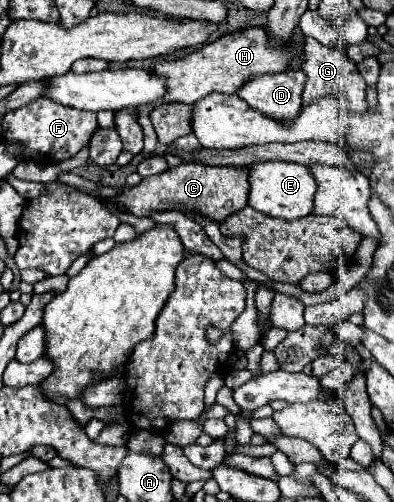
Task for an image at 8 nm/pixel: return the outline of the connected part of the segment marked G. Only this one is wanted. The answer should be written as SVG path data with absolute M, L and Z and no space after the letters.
M306 37L302 59L304 61L302 61L300 69L306 73L306 83L304 83L304 91L302 91L302 105L310 105L320 97L334 95L336 99L344 101L342 107L346 113L364 113L366 111L366 107L368 107L368 103L364 103L366 83L364 83L362 75L358 73L356 63L352 63L344 51L322 47L316 39Z

